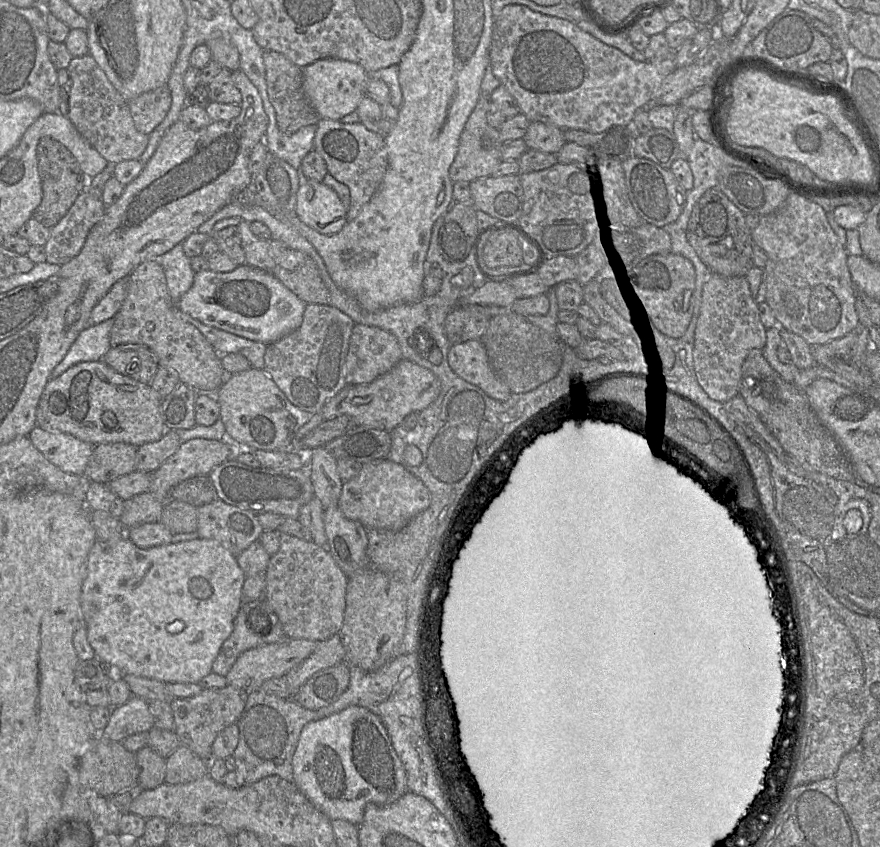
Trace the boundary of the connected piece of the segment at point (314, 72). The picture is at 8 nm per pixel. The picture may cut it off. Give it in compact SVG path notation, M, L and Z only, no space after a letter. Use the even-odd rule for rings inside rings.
M324 58L302 68L303 90L321 118L340 120L357 110L361 99L366 95L369 74L357 63Z

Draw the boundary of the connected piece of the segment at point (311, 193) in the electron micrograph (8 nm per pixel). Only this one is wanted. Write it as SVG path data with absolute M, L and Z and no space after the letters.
M301 180L296 214L307 226L324 235L335 235L347 223L347 213L337 193L323 182Z

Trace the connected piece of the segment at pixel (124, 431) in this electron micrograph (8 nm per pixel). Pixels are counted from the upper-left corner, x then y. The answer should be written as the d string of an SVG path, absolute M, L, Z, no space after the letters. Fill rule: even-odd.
M102 360L77 363L57 378L50 379L38 403L36 424L49 432L70 434L92 446L125 443L139 447L160 440L166 431L162 420L162 399L151 385L116 372Z

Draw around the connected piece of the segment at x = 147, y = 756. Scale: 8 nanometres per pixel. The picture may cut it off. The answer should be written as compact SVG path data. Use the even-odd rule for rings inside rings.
M146 745L135 753L139 767L138 784L144 790L151 790L165 782L166 757Z

